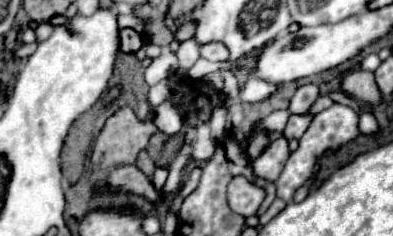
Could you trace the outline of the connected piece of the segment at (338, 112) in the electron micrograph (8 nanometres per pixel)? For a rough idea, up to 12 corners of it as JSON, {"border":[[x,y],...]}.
{"border":[[330,105],[312,117],[274,183],[280,199],[314,175],[320,151],[360,135],[358,111]]}

